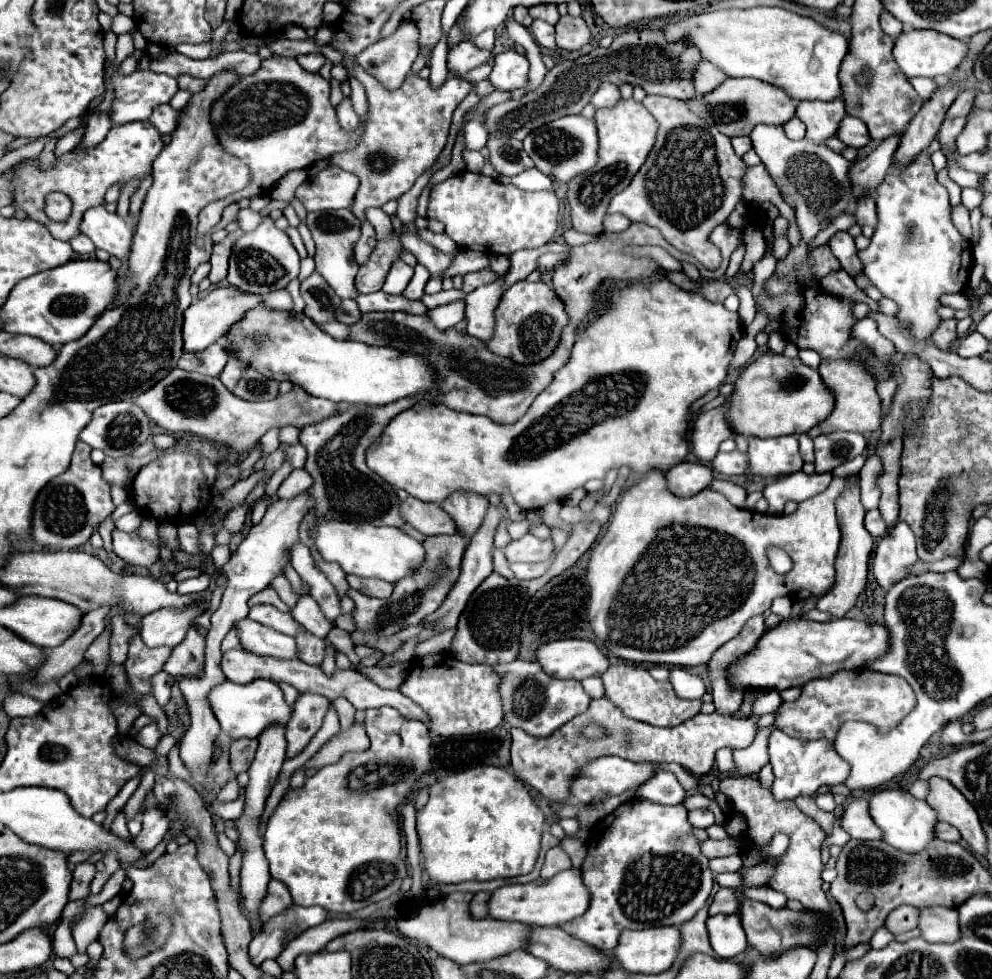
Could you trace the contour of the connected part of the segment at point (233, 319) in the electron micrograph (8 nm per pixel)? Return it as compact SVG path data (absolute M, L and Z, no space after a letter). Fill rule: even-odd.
M214 288L212 292L208 292L204 298L200 298L198 302L194 302L184 312L184 324L182 324L184 350L186 352L200 352L200 350L208 348L210 344L218 342L232 324L236 324L238 320L242 320L242 316L250 308L258 306L260 302L262 302L262 298L256 296L256 294L246 294L246 292L236 290L236 288Z

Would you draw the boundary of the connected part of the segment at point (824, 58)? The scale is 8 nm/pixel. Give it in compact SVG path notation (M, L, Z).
M726 8L704 10L686 20L660 28L668 42L694 44L702 58L716 64L732 78L758 78L784 88L794 100L832 100L842 96L838 68L848 52L848 40L820 26L812 18L798 16L784 8Z

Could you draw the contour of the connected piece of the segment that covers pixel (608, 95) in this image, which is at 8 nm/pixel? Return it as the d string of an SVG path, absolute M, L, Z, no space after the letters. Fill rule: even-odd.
M602 84L598 88L598 92L592 96L592 104L594 108L612 108L616 102L620 100L620 92L614 84Z

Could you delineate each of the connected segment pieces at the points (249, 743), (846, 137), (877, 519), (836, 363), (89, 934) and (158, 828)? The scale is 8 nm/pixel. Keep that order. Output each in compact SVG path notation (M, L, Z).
M232 740L230 742L230 762L236 774L246 772L250 768L256 746L258 746L256 740Z
M846 116L840 122L840 128L836 130L836 138L840 138L846 146L852 146L852 148L862 148L870 142L866 124L858 118L852 118L852 116Z
M870 510L866 512L866 530L874 536L874 538L880 538L886 534L886 524L880 516L880 510Z
M822 360L818 366L818 372L820 372L820 378L824 380L824 386L834 396L834 410L826 420L816 424L816 428L808 432L810 438L816 438L818 434L840 432L840 430L866 434L880 428L882 412L880 412L880 398L876 394L876 380L868 376L862 364L854 364L854 360Z
M94 906L78 920L78 924L74 926L74 932L72 932L78 952L86 952L86 946L98 938L100 928L104 928L108 918L106 912L102 910L102 906Z
M150 804L142 812L142 832L136 838L132 838L132 844L136 844L140 852L150 852L162 842L164 834L168 832L168 826L170 826L168 816L164 816L164 812L156 808L156 804Z

